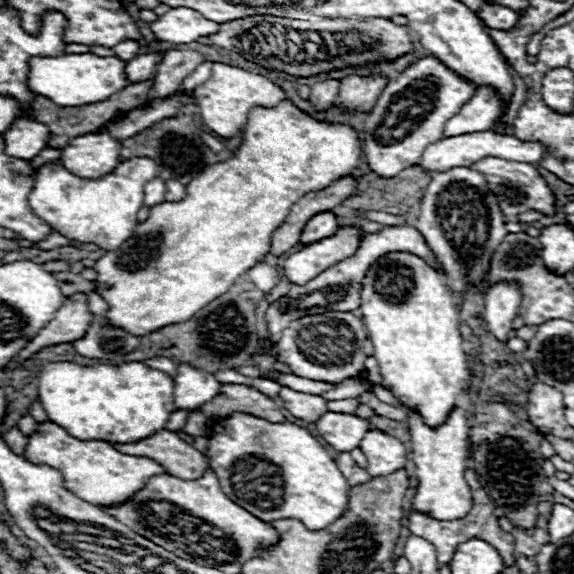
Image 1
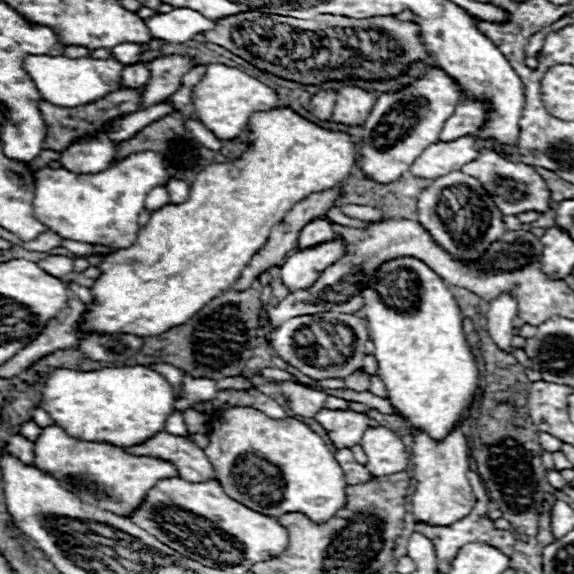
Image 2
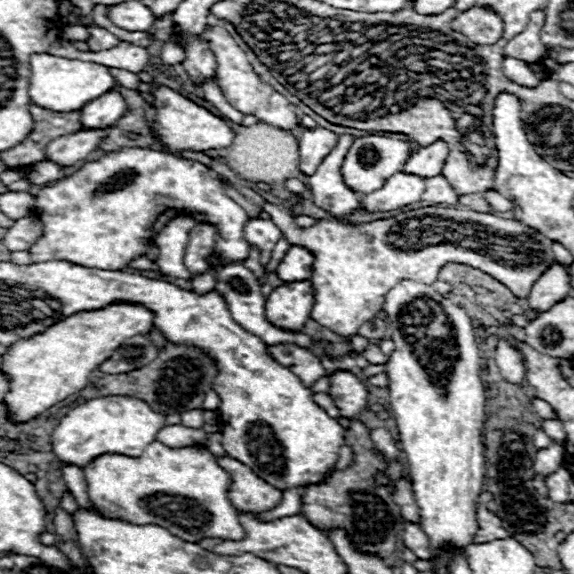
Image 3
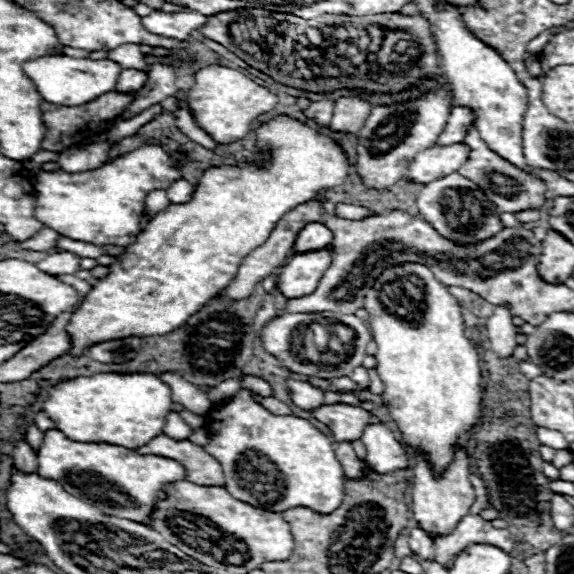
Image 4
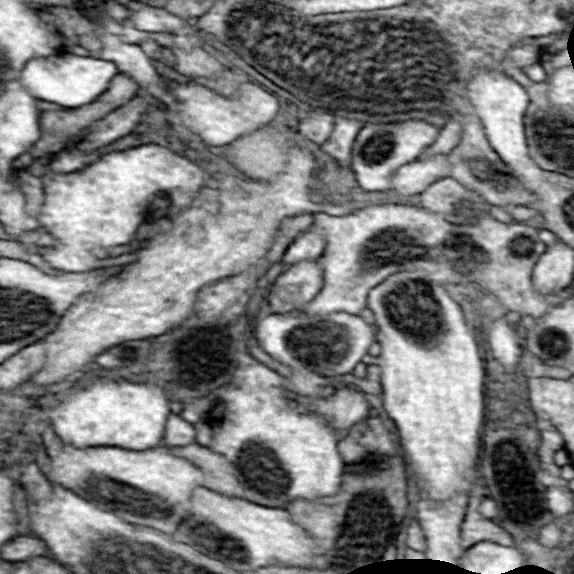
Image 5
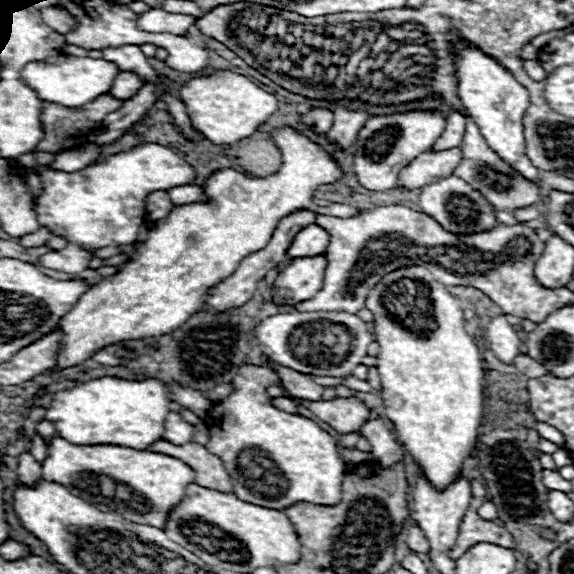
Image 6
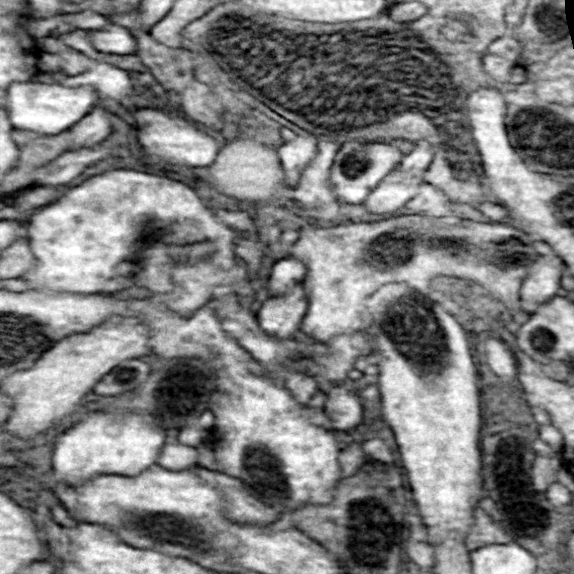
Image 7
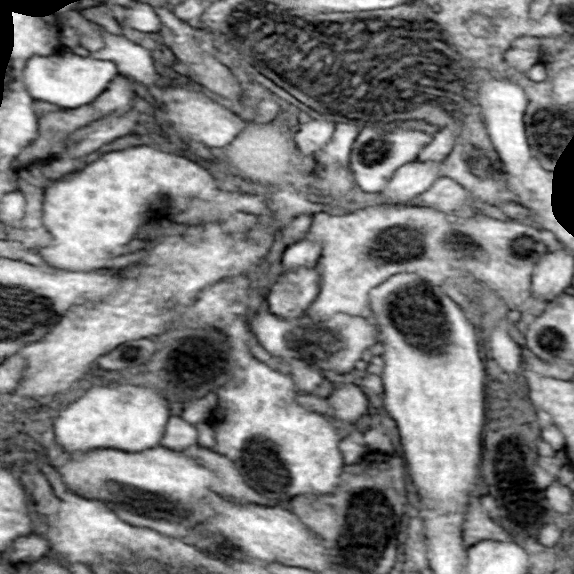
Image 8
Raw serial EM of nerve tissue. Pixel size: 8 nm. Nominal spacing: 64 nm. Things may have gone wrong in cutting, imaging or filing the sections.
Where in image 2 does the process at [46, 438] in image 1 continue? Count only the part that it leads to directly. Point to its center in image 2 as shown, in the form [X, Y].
[97, 472]

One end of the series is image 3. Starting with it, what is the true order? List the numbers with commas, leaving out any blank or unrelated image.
3, 7, 8, 5, 6, 4, 2, 1

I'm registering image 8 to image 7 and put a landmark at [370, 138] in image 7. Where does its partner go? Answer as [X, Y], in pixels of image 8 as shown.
[388, 128]

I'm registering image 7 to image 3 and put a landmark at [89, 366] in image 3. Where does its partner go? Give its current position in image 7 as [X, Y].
[83, 391]

